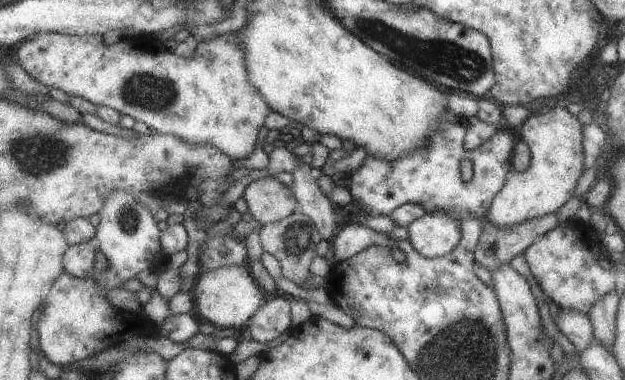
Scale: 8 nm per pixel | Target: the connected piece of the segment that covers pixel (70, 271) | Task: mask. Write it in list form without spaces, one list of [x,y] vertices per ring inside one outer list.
[[[95,238],[68,246],[62,254],[62,267],[66,275],[74,278],[92,276],[93,261],[98,251]]]

